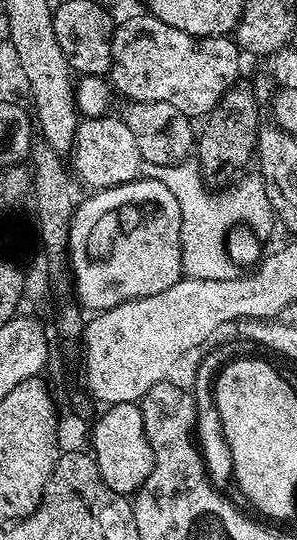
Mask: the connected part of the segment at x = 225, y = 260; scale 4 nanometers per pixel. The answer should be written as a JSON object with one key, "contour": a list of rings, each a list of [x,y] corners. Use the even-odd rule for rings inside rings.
{"contour":[[[179,161],[169,165],[158,165],[153,168],[153,178],[159,179],[176,197],[180,205],[180,217],[182,218],[182,270],[189,278],[207,279],[208,281],[220,281],[221,279],[233,279],[236,275],[236,267],[230,255],[226,251],[226,240],[231,231],[240,226],[247,226],[259,236],[265,237],[270,231],[270,226],[275,226],[276,216],[268,197],[264,193],[264,185],[257,174],[251,173],[247,179],[239,181],[235,187],[230,187],[220,195],[213,195],[206,186],[207,180],[197,162]]]}

